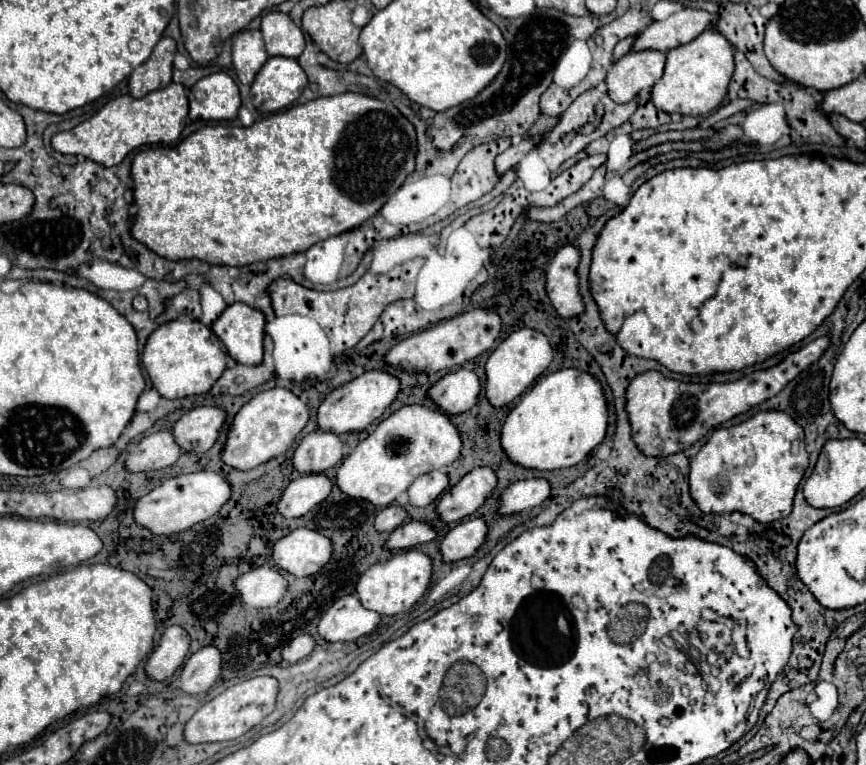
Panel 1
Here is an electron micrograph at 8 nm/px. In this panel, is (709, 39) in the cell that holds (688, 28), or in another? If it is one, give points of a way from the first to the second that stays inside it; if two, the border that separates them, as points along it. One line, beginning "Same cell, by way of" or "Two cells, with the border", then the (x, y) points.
Two cells, with the border (666, 53), (668, 50), (673, 50), (678, 48), (678, 46), (692, 42), (704, 30), (715, 27)

